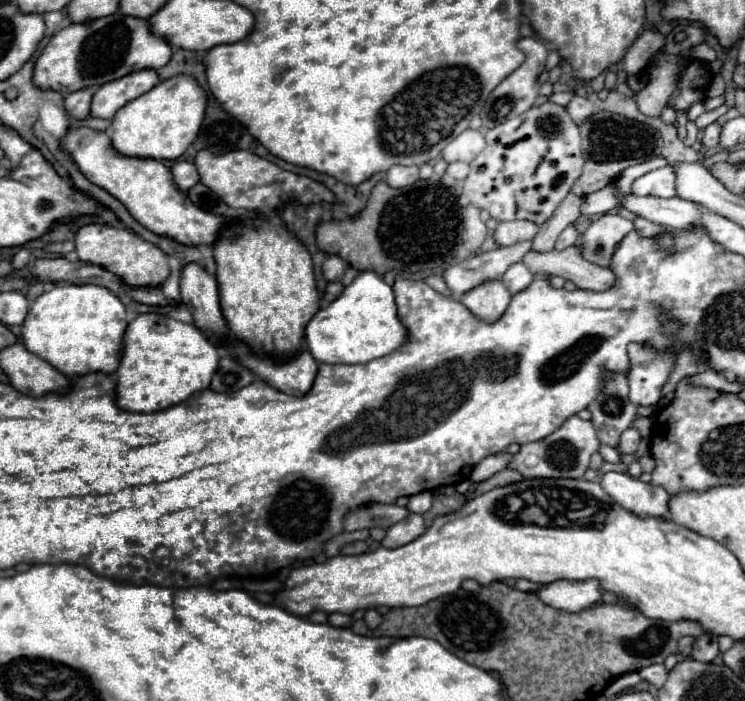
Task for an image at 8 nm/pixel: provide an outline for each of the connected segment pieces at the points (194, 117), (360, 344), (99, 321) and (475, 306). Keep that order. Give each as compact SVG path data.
M174 75L124 105L112 117L112 147L124 157L176 161L196 139L206 109L206 93L188 75Z
M374 271L360 273L344 289L344 293L336 301L332 301L326 309L320 309L306 327L306 345L318 363L346 363L346 365L368 363L372 359L380 359L380 357L394 353L406 341L408 341L408 327L398 317L394 289L390 285L386 285L384 279L380 275L376 275Z
M56 285L32 303L22 323L22 343L66 377L82 377L94 371L110 375L120 363L126 325L126 307L110 289L100 285Z
M488 281L462 295L462 305L466 305L474 317L484 323L498 321L510 305L512 295L504 289L502 281Z

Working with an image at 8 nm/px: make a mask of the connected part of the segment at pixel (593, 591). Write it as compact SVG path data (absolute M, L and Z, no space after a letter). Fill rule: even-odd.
M558 579L552 583L540 585L536 595L540 597L542 603L546 603L552 609L576 613L600 603L602 589L596 579L588 579L588 581Z

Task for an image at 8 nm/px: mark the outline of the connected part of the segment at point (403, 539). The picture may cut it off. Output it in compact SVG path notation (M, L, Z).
M410 513L404 521L392 525L382 541L384 547L388 549L396 549L396 547L402 547L414 539L418 539L422 533L426 531L426 525L424 525L424 519L416 513Z

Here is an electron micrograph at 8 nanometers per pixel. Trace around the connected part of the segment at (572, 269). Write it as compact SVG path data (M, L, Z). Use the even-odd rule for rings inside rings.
M576 247L552 253L532 253L528 251L522 261L534 275L560 275L564 281L572 281L584 291L608 291L616 283L612 269L604 269L584 261Z

